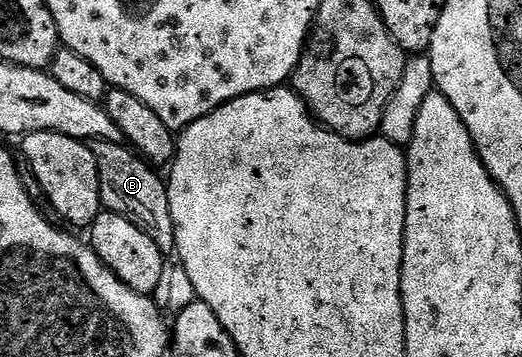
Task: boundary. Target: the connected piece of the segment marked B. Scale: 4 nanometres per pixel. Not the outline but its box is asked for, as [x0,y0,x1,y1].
[89,141,175,255]

